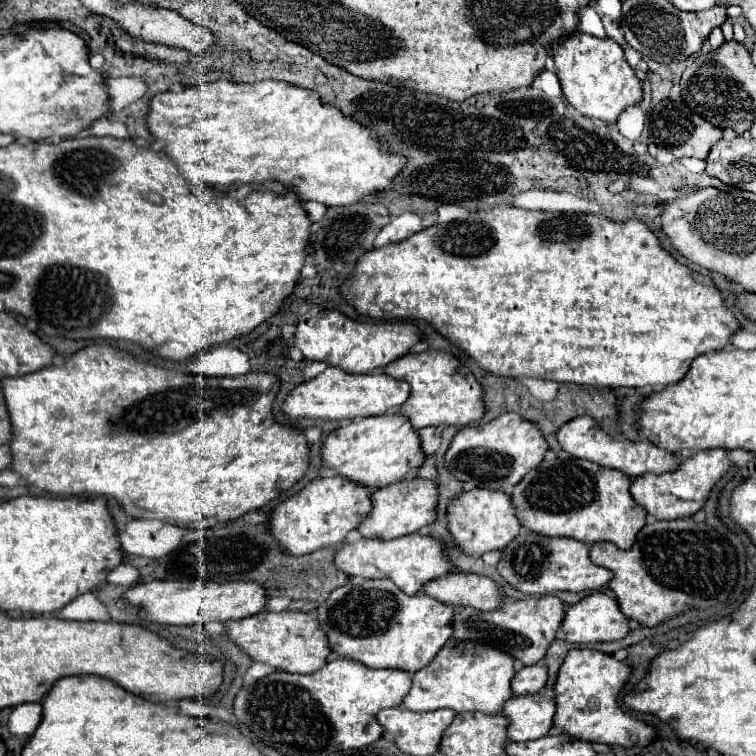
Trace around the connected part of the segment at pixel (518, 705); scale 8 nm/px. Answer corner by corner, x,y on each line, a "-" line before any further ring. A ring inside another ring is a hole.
514,695
502,709
510,719
510,741
532,741
548,735
554,721
554,697

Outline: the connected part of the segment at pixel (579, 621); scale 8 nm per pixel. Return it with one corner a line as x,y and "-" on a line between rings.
594,591
586,595
580,603
568,607
564,623
562,623
562,633
566,641
570,643
598,643
598,641
620,641
628,635
628,617
620,611
620,605
616,597
610,597
604,591

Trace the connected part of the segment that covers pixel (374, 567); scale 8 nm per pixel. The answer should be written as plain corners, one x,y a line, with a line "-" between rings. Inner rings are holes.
357,530
348,533
344,547
338,549
336,567
350,577
362,575
366,579
392,579
406,595
416,595
424,587
424,583
444,577
452,571
446,545
432,535
412,533
394,541
384,541
364,538

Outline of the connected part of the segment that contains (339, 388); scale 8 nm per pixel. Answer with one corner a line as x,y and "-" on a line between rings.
328,367
318,377
298,385
284,403
284,413
290,417
310,417
310,419
324,419
324,421
342,421
342,419
356,419
356,417
372,417
384,415
392,409
402,407
402,403
410,395
410,385
406,381
398,381
386,373
364,373
364,375
350,375
346,371
338,371
338,367

